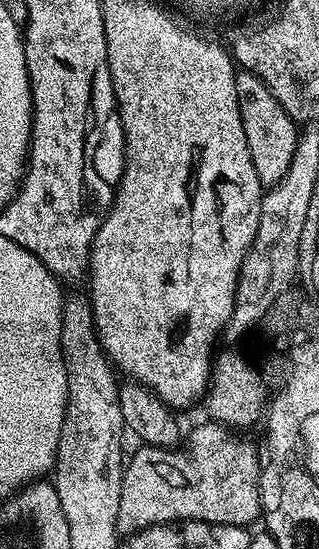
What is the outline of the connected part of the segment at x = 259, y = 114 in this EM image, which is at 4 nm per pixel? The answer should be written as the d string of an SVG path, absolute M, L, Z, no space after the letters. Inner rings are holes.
M236 72L237 103L241 111L241 123L245 127L245 139L249 143L249 155L257 167L259 181L267 187L280 181L287 174L293 151L299 142L300 130L296 122L277 103L275 96L265 87L265 83L255 73Z

